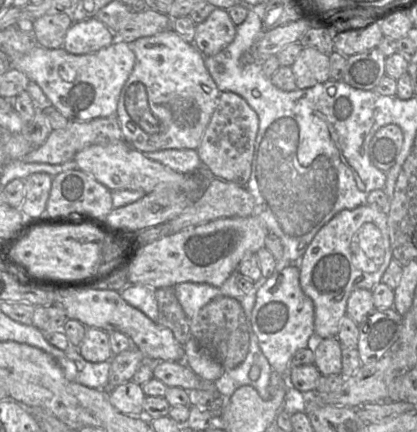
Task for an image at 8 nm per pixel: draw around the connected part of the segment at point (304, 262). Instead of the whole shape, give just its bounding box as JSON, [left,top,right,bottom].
[299,204,392,339]

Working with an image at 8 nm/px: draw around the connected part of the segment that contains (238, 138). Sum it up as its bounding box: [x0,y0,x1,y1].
[196,92,258,186]

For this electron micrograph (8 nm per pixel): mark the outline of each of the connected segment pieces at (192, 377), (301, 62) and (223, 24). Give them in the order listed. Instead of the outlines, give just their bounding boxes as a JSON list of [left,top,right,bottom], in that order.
[[153,361,202,391],[291,47,330,89],[193,8,236,57]]

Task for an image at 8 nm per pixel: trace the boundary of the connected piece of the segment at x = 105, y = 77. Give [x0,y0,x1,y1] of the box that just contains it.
[11,40,135,121]

